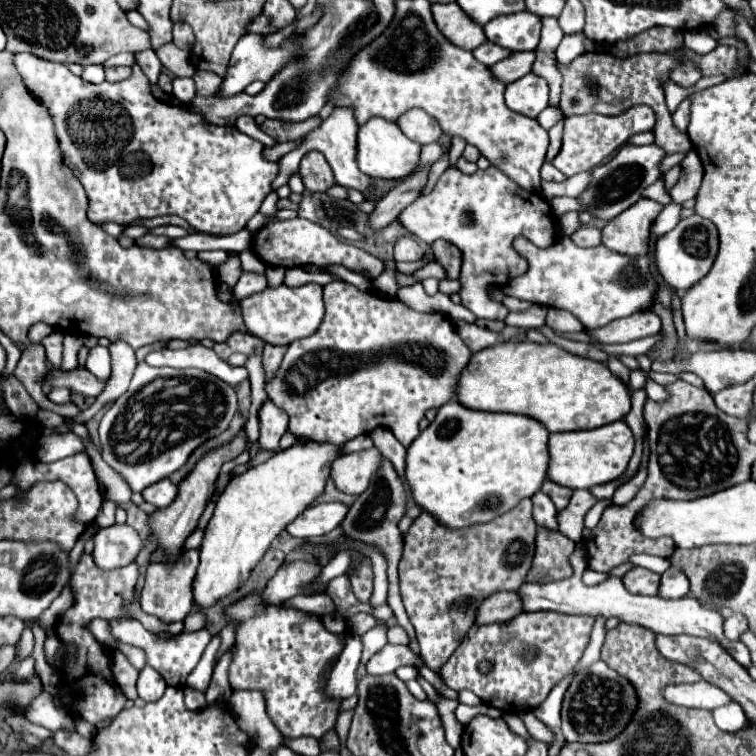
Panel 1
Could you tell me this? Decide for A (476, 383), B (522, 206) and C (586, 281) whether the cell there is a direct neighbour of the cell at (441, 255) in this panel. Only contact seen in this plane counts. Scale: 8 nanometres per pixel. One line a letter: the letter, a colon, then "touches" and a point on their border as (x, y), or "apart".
A: apart
B: touches (454, 247)
C: apart

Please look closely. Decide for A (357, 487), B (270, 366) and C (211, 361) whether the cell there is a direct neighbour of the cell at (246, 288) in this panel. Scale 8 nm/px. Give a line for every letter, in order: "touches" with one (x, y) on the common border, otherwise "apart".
A: apart
B: apart
C: apart

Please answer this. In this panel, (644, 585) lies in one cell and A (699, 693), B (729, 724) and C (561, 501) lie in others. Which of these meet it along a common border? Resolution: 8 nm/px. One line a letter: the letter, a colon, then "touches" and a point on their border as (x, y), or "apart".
A: apart
B: apart
C: apart

